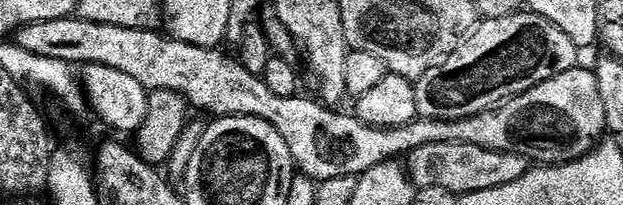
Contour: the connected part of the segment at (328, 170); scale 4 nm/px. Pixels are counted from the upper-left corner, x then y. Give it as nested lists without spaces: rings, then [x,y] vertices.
[[[69,16],[68,18],[60,18],[56,22],[36,22],[35,24],[29,24],[23,28],[19,28],[16,33],[16,43],[24,50],[28,50],[28,54],[36,54],[40,58],[56,58],[71,66],[85,66],[88,64],[112,66],[112,70],[120,70],[123,74],[128,74],[131,78],[136,78],[136,82],[140,82],[140,86],[144,86],[147,93],[160,91],[175,92],[185,98],[187,105],[189,105],[191,109],[203,108],[204,111],[211,112],[211,117],[214,118],[219,116],[251,116],[252,118],[260,118],[264,122],[268,122],[272,125],[280,134],[280,138],[284,138],[284,142],[288,142],[288,150],[292,154],[297,171],[303,176],[310,177],[310,179],[315,182],[321,182],[328,178],[344,178],[345,176],[360,177],[368,170],[372,170],[372,166],[380,166],[389,160],[405,158],[410,155],[412,150],[420,150],[424,146],[440,142],[460,142],[461,144],[482,146],[488,150],[500,150],[501,152],[507,152],[508,154],[520,154],[525,160],[531,161],[538,166],[567,164],[573,160],[578,160],[581,156],[587,156],[589,152],[594,151],[596,145],[603,139],[604,133],[607,131],[606,115],[604,114],[604,98],[600,98],[600,86],[596,82],[594,73],[589,67],[586,69],[582,68],[583,66],[576,66],[572,70],[564,70],[564,74],[556,74],[556,78],[548,78],[548,82],[540,82],[540,86],[532,86],[532,90],[528,90],[522,96],[516,97],[515,100],[508,100],[506,103],[498,105],[497,108],[489,108],[487,112],[481,112],[480,114],[469,116],[463,120],[423,120],[419,118],[413,120],[411,124],[405,124],[399,128],[372,128],[362,120],[358,119],[357,115],[350,114],[350,116],[345,116],[344,113],[340,112],[342,110],[331,110],[326,104],[319,102],[314,98],[313,100],[305,100],[305,95],[302,94],[289,96],[288,98],[280,98],[280,94],[272,94],[272,90],[268,90],[268,86],[263,77],[254,76],[241,62],[237,59],[229,60],[228,57],[221,53],[222,51],[212,48],[194,47],[191,44],[180,42],[179,40],[166,37],[165,35],[162,35],[162,37],[154,31],[156,30],[125,28],[124,26],[104,26],[103,24],[96,24],[94,22],[88,22],[87,20],[79,20],[74,16]]]

